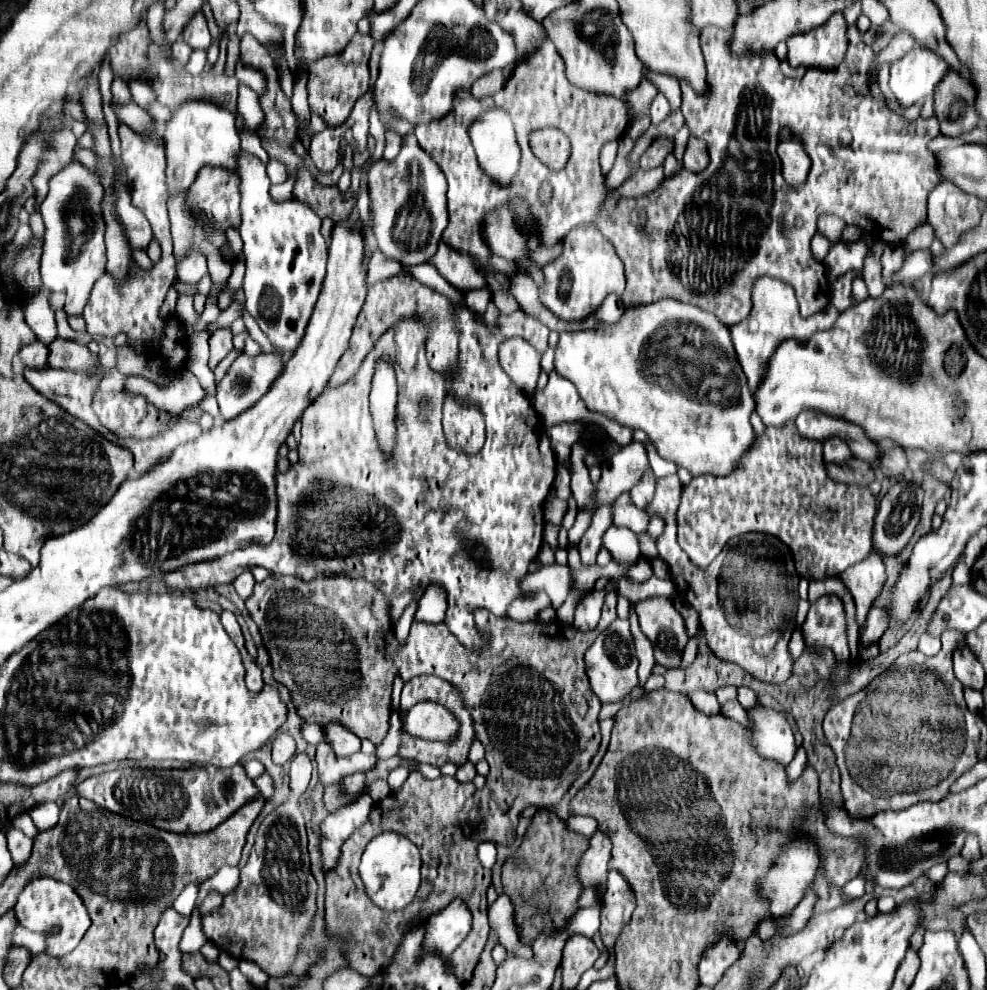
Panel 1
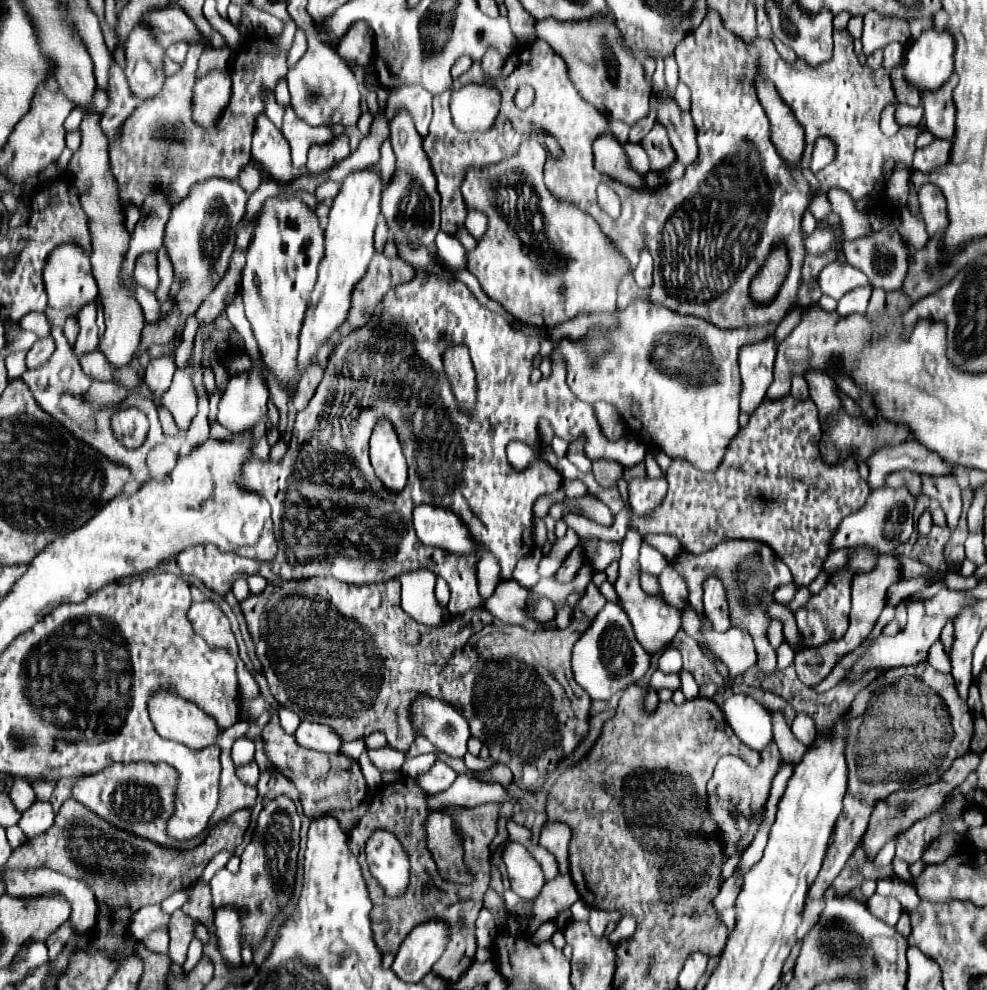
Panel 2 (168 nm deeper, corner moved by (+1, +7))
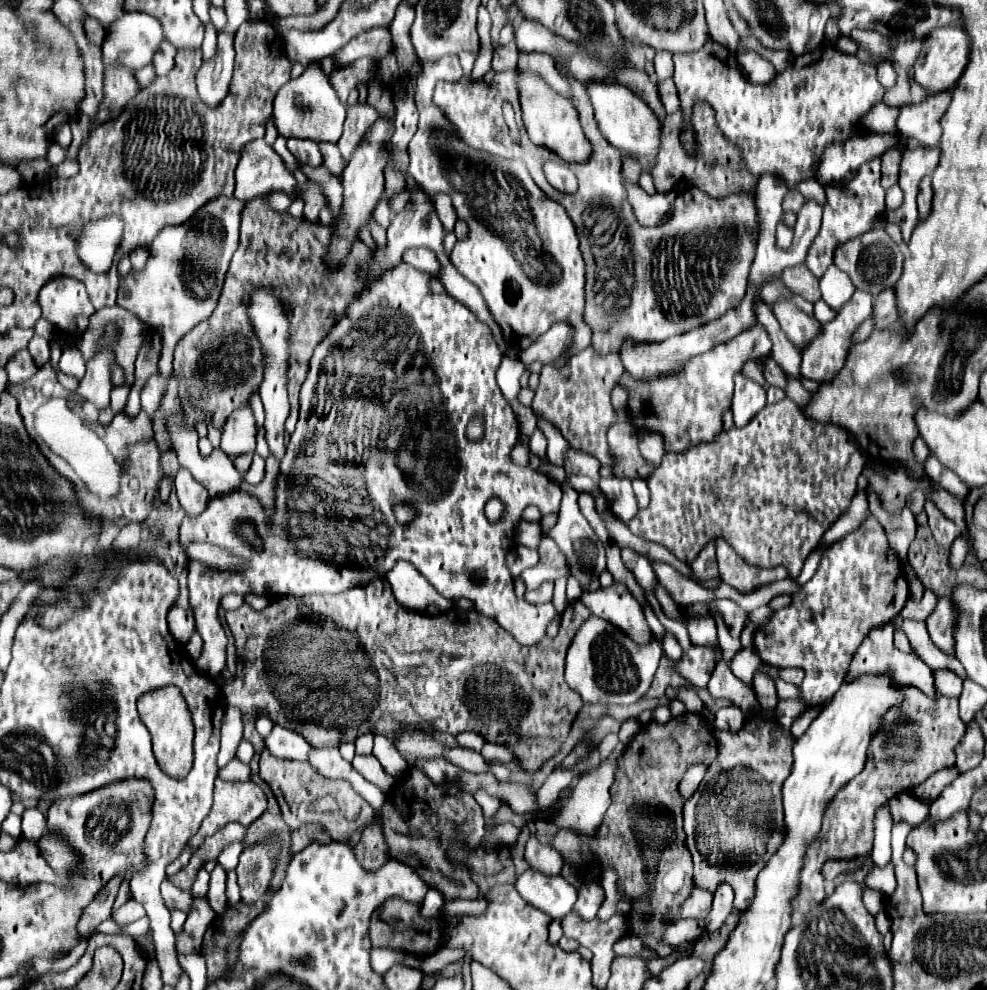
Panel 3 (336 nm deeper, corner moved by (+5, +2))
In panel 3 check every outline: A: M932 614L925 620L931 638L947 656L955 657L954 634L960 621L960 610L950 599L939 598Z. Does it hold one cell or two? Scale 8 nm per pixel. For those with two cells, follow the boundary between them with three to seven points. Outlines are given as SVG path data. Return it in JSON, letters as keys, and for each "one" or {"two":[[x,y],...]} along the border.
{"A":"one"}

